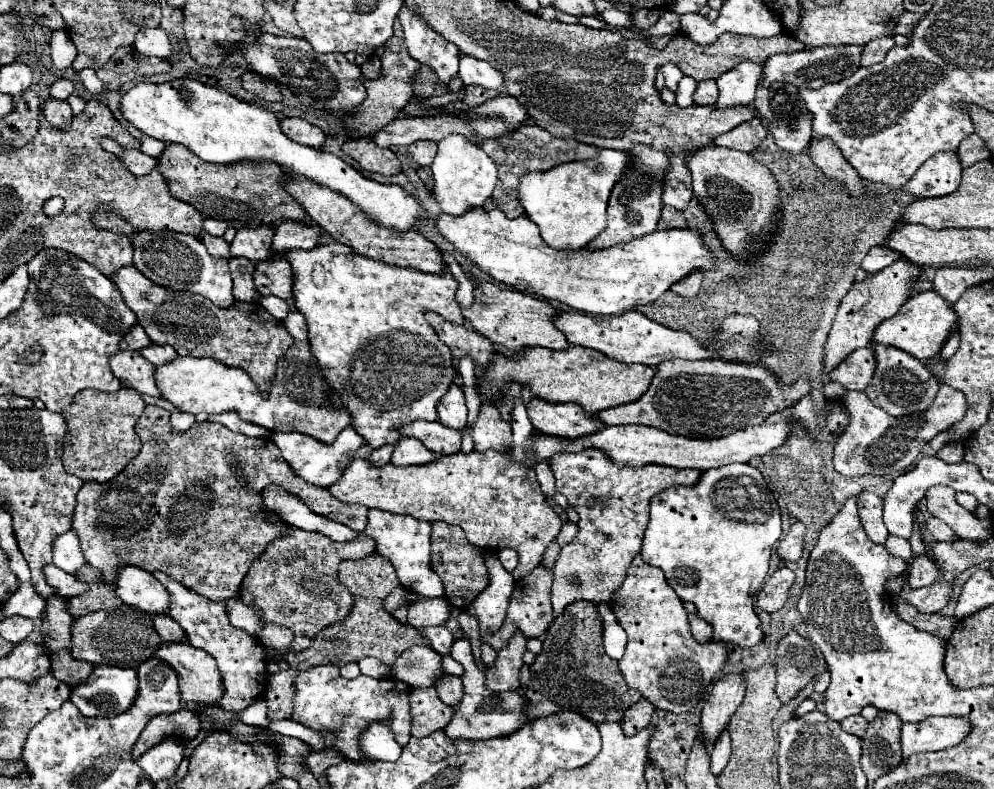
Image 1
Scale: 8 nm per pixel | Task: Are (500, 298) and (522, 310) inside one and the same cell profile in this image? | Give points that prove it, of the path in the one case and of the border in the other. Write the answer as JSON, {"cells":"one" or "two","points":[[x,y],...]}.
{"cells":"one","points":[[513,299]]}

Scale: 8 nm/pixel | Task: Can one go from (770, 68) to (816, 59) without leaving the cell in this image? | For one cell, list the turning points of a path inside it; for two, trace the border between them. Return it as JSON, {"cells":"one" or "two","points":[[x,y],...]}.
{"cells":"one","points":[[793,65]]}

